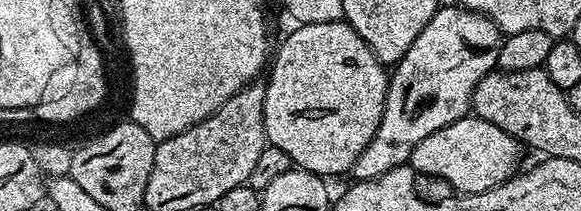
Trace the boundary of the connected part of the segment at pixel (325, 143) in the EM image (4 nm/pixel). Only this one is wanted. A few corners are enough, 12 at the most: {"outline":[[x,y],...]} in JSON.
{"outline":[[344,19],[297,24],[264,81],[266,141],[348,173],[390,73]]}

